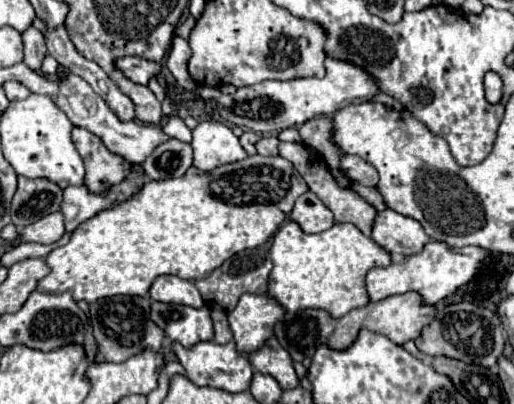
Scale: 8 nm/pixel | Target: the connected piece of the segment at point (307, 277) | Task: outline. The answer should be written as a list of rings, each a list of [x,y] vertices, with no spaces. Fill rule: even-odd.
[[[286,222],[274,236],[270,256],[274,268],[270,272],[268,294],[276,298],[288,312],[306,308],[328,310],[334,318],[344,316],[352,308],[368,306],[364,280],[374,266],[392,264],[386,248],[364,236],[354,224],[334,224],[318,234],[304,234],[296,222]]]

